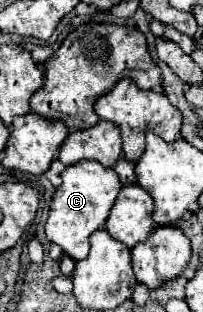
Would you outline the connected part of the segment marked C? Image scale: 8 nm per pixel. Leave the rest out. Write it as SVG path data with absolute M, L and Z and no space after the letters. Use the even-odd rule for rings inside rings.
M79 160L61 172L61 186L53 194L49 218L45 224L47 240L61 246L73 260L83 260L89 254L89 234L103 226L119 190L121 180L113 168L105 168L95 160Z

